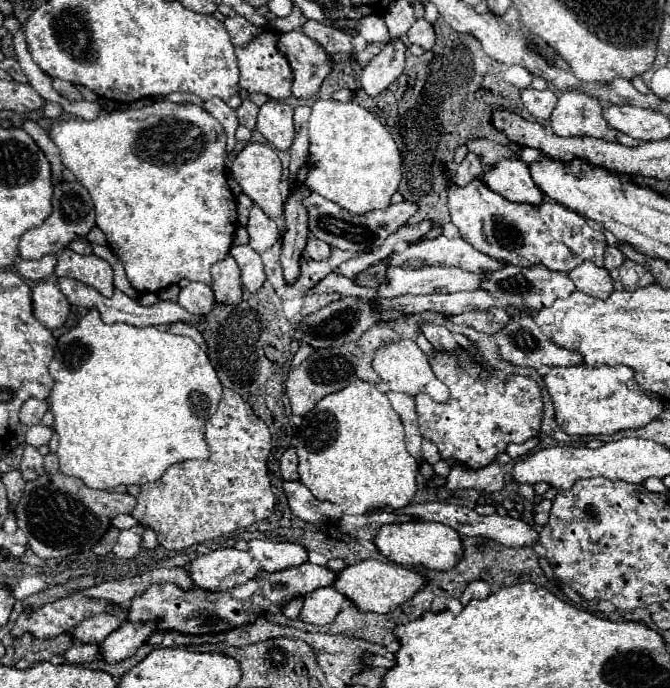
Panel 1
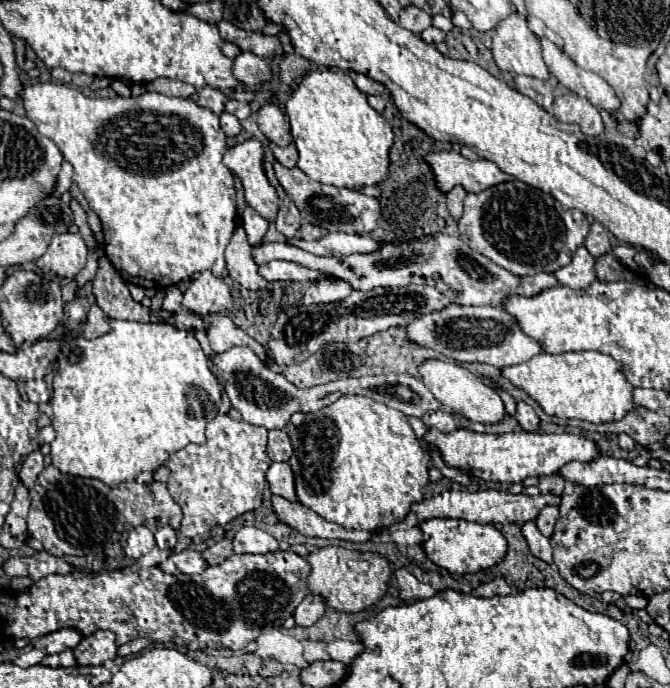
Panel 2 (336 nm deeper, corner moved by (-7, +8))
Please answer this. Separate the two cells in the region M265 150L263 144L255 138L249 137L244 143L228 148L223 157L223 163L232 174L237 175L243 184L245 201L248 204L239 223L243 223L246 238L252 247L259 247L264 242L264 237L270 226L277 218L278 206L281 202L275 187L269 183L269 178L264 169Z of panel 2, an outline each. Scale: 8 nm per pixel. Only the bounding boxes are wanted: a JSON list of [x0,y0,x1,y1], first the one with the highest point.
[[223,137,281,225],[239,206,270,247]]

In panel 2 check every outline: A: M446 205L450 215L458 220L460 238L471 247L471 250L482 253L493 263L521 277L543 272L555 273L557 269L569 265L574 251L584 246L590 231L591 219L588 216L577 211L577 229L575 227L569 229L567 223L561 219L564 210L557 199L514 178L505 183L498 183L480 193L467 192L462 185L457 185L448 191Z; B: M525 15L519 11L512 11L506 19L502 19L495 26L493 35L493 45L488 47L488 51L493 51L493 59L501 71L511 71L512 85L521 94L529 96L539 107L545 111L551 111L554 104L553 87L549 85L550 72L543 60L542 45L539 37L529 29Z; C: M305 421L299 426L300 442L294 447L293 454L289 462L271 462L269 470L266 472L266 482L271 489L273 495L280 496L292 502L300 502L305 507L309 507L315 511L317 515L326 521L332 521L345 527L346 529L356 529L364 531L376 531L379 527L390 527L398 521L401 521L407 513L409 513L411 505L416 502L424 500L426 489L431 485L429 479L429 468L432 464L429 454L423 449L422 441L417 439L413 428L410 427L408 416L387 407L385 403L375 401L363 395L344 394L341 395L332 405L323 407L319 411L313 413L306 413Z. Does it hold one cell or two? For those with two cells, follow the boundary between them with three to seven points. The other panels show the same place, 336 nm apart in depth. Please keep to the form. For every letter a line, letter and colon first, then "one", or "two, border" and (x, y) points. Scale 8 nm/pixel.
A: two, border (468, 192), (464, 197), (463, 211), (458, 220)
B: two, border (512, 75), (514, 73), (527, 74), (535, 78), (548, 80)
C: two, border (289, 462), (294, 476), (296, 498), (298, 501)

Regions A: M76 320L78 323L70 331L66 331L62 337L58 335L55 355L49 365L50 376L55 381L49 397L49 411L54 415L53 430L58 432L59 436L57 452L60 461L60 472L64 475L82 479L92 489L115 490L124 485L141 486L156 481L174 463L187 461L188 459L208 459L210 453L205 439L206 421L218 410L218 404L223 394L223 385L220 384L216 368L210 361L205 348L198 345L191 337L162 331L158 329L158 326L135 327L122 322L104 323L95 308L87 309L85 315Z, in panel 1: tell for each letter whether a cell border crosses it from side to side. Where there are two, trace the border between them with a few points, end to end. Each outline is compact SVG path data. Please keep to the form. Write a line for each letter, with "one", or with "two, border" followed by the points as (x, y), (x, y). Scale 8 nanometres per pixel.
A: one

